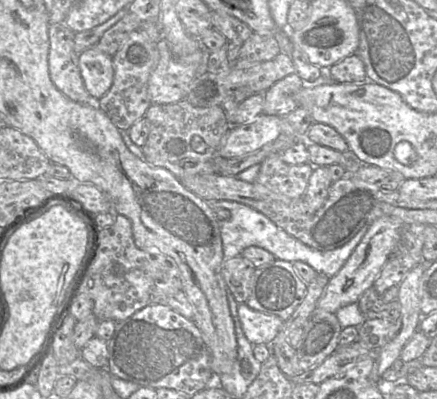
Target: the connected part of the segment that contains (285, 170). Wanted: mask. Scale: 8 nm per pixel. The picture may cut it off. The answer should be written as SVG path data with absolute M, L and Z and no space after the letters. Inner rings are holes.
M274 154L260 163L255 183L274 193L297 199L304 196L313 170L314 166L310 163L289 165L279 154Z

